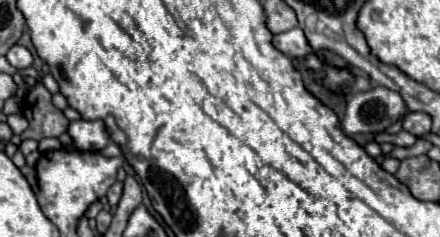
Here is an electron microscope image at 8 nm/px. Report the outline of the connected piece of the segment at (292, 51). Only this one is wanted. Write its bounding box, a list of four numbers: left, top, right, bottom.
[272,27,312,59]

